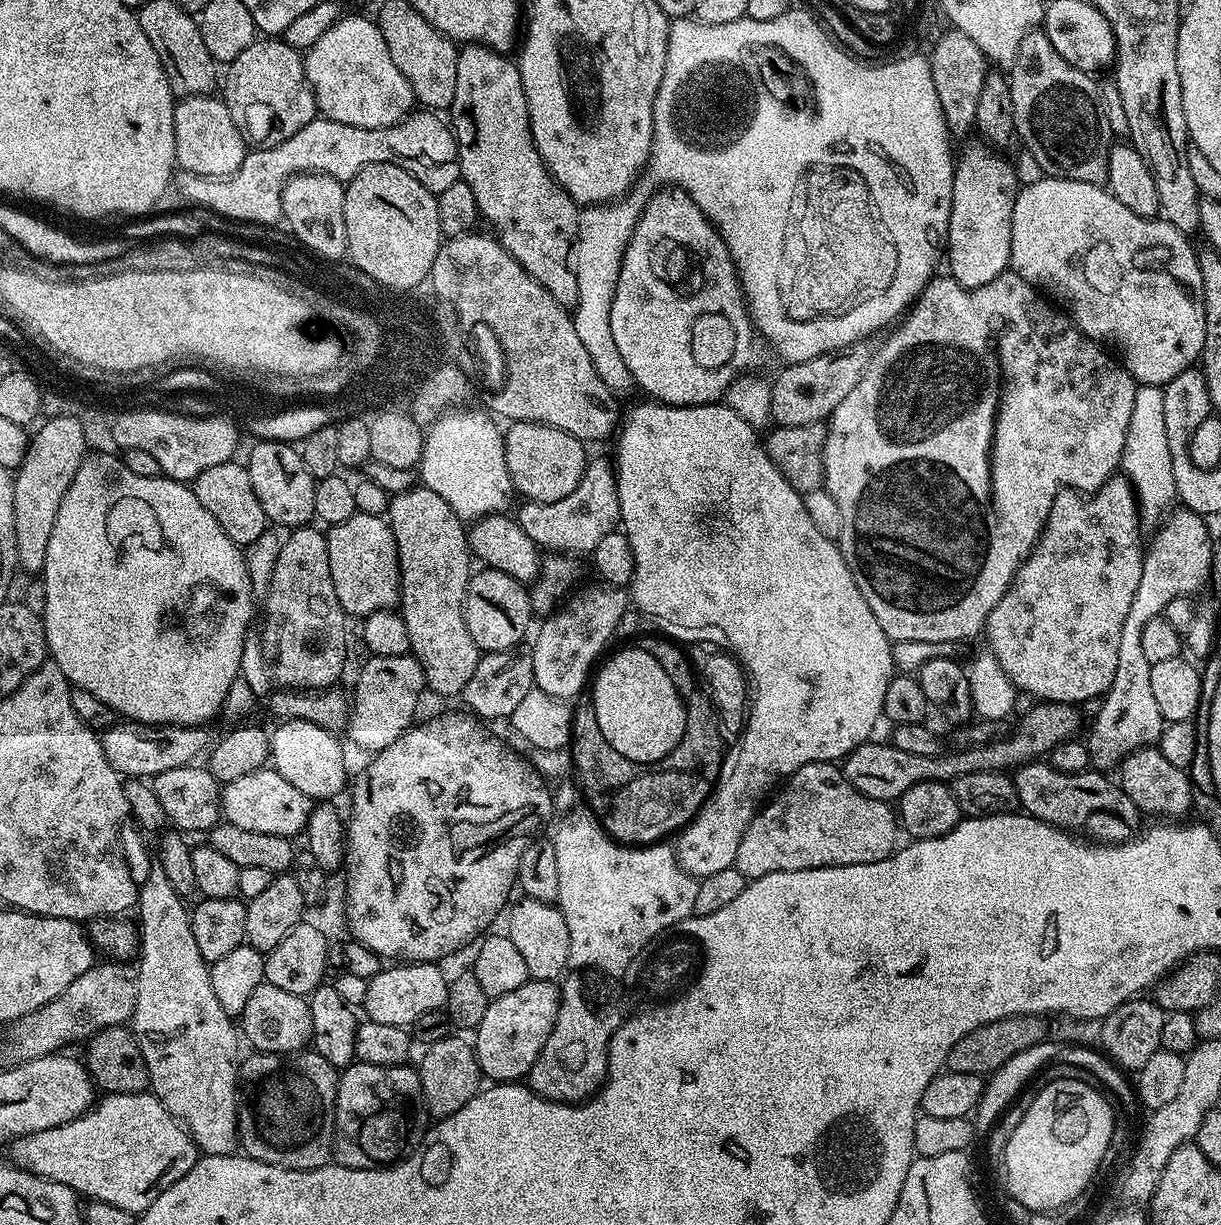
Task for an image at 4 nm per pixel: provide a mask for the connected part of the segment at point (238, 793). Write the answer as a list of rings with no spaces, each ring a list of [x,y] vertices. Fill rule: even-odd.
[[[265,766],[223,785],[220,806],[223,819],[234,826],[242,826],[242,830],[296,838],[299,832],[301,835],[307,829],[308,816],[314,804],[306,794],[302,794],[302,790],[294,790],[294,786],[290,786],[290,782],[286,782],[275,768]]]

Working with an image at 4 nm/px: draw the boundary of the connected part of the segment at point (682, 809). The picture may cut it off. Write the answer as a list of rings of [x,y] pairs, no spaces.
[[[677,768],[648,770],[639,773],[632,781],[615,793],[614,804],[628,812],[616,812],[606,820],[606,830],[619,843],[644,846],[665,839],[666,835],[677,833],[695,819],[710,795],[709,781],[693,772]]]

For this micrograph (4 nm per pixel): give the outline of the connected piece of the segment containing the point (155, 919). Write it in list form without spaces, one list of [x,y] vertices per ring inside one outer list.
[[[154,858],[151,862],[150,874],[138,890],[137,893],[137,907],[136,914],[138,914],[139,928],[139,947],[137,963],[138,971],[138,994],[135,1010],[132,1017],[132,1030],[138,1041],[138,1046],[141,1050],[147,1072],[149,1074],[149,1087],[153,1095],[159,1097],[163,1102],[164,1108],[169,1113],[181,1120],[181,1123],[188,1129],[189,1135],[195,1141],[197,1149],[203,1155],[218,1156],[221,1158],[231,1155],[233,1149],[236,1150],[238,1146],[237,1133],[237,1114],[239,1112],[239,1061],[240,1053],[238,1054],[238,1042],[240,1038],[238,1030],[233,1026],[235,1024],[232,1018],[220,1004],[220,997],[217,989],[212,984],[212,977],[209,965],[201,956],[201,951],[198,950],[198,944],[194,940],[194,934],[191,924],[191,913],[173,886],[170,885],[169,878],[166,877],[166,872],[162,869],[162,864],[158,858]]]

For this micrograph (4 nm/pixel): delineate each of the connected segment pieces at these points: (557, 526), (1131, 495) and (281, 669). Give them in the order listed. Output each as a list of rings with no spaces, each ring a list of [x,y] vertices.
[[[589,459],[582,474],[582,482],[571,494],[558,502],[549,504],[521,503],[520,513],[514,519],[526,530],[537,548],[552,554],[567,554],[572,558],[590,554],[606,538],[606,534],[617,531],[620,524],[620,499],[616,489],[616,474],[611,463]]]
[[[1117,474],[1100,487],[1099,492],[1085,498],[1074,488],[1062,488],[1050,506],[1048,521],[1024,565],[1016,571],[1012,585],[1002,594],[998,606],[990,614],[986,625],[987,647],[993,656],[998,658],[1002,670],[1009,676],[1021,693],[1029,692],[1040,702],[1067,702],[1079,705],[1079,700],[1092,700],[1103,697],[1108,687],[1114,682],[1114,674],[1118,670],[1118,642],[1122,642],[1122,626],[1126,622],[1126,614],[1130,614],[1130,602],[1134,602],[1134,594],[1138,594],[1138,586],[1144,569],[1145,549],[1140,549],[1140,528],[1142,521],[1138,515],[1138,501],[1131,484],[1123,475]]]
[[[305,526],[293,528],[283,537],[263,600],[262,651],[270,661],[271,679],[285,688],[335,685],[348,656],[349,621],[338,602],[338,594],[334,594],[328,538],[323,531],[319,532],[316,526]]]

